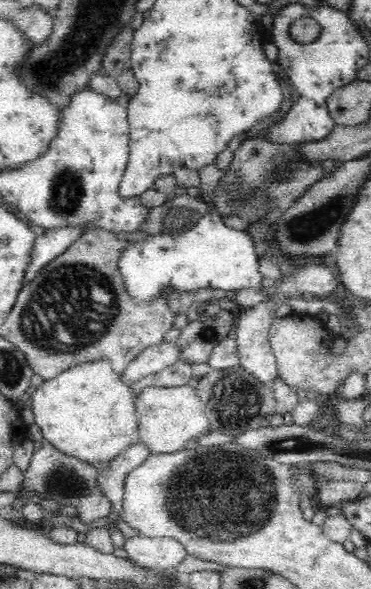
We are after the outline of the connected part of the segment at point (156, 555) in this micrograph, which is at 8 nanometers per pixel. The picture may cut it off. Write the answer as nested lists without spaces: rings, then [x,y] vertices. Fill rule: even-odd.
[[[141,534],[126,538],[124,549],[131,561],[152,569],[175,569],[188,554],[178,540],[169,537],[151,538]]]

